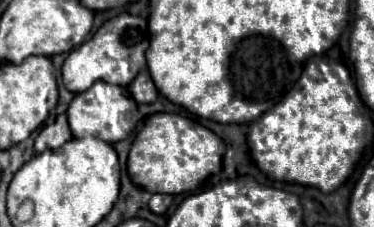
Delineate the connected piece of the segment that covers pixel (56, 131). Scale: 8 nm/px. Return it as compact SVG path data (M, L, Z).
M57 115L57 119L53 123L45 125L39 131L39 135L35 139L35 151L43 153L43 151L51 149L51 151L57 153L57 149L69 139L71 139L71 131L69 131L69 125L67 125L67 117Z

